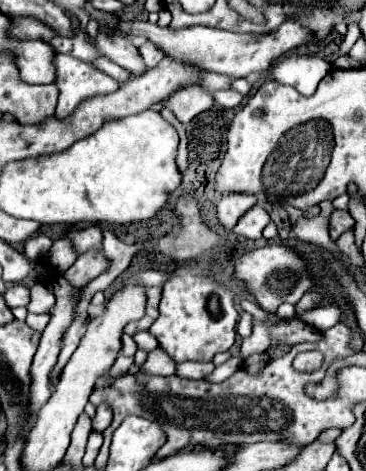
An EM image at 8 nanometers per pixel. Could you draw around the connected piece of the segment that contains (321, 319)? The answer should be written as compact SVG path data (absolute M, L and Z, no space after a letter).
M327 303L325 307L319 307L319 309L313 309L305 315L301 315L301 319L313 327L317 327L319 331L327 331L329 327L337 325L339 323L339 317L341 317L341 309L337 303Z

